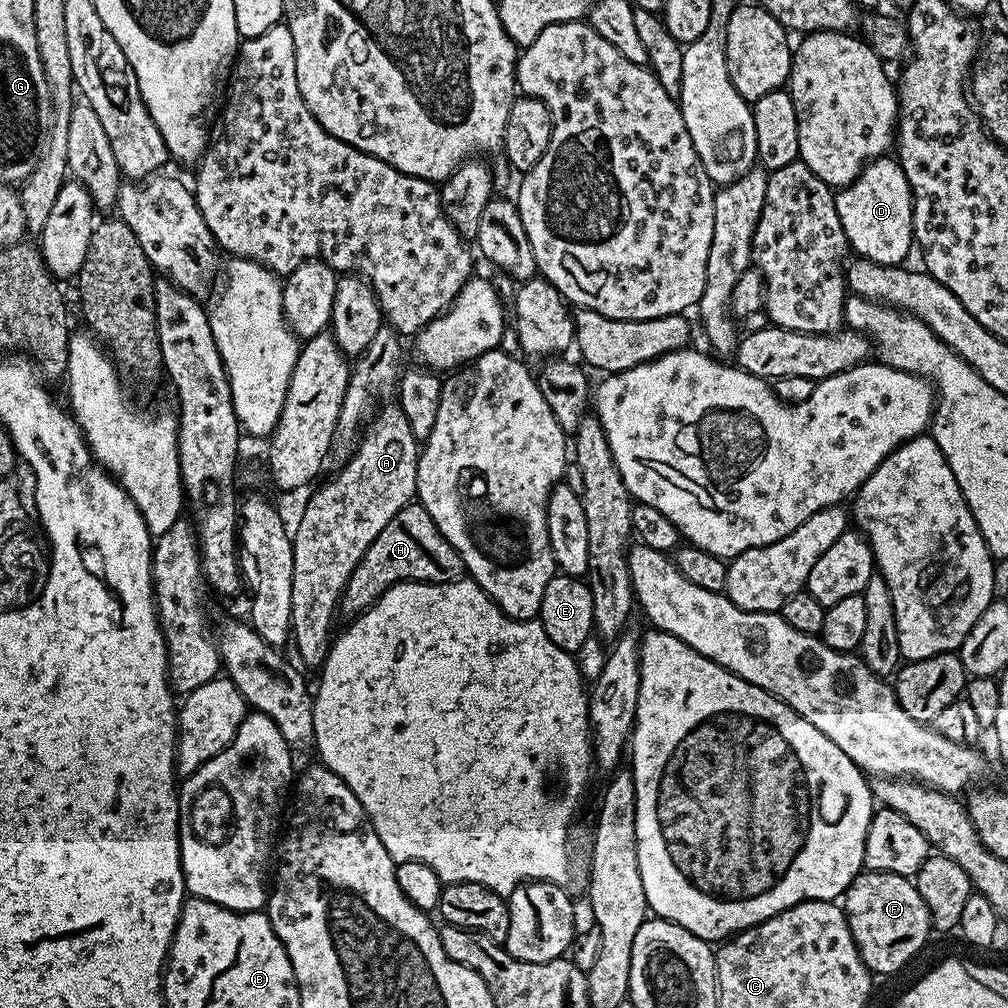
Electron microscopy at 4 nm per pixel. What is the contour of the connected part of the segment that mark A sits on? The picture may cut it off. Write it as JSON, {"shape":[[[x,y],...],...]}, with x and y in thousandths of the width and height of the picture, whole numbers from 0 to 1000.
{"shape":[[[382,400],[360,426],[348,454],[307,494],[294,524],[292,520],[288,635],[291,640],[294,638],[297,658],[303,664],[321,662],[321,654],[329,642],[329,618],[335,612],[337,590],[347,569],[351,569],[351,562],[359,558],[359,550],[379,530],[383,518],[410,499],[414,455],[415,438],[407,427],[407,419],[403,419],[403,411],[399,411],[396,400]]]}

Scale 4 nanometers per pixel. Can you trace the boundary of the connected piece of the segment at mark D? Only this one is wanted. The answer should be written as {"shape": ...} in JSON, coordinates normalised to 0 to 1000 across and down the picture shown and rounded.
{"shape":[[[888,157],[866,159],[853,171],[853,176],[828,191],[831,216],[835,216],[835,228],[841,237],[841,245],[850,255],[872,262],[896,263],[901,249],[906,249],[905,237],[905,186],[899,181],[899,173]]]}

